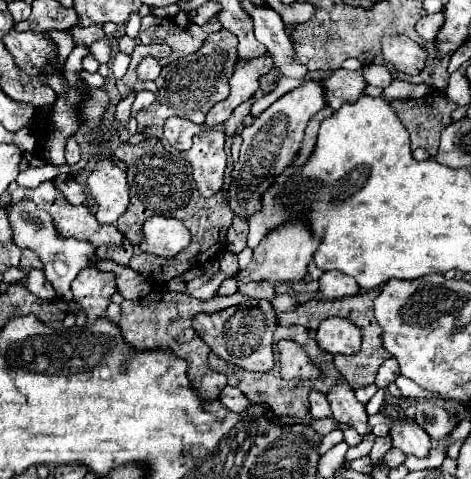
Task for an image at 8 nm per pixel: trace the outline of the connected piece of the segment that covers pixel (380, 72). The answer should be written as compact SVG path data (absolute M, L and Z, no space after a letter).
M375 65L363 67L363 77L369 85L377 85L381 89L387 87L387 67L375 67Z

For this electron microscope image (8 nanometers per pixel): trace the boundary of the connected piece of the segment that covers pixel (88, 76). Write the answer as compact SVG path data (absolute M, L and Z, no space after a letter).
M98 72L95 73L81 73L81 81L87 83L89 87L104 89L105 78L102 77Z

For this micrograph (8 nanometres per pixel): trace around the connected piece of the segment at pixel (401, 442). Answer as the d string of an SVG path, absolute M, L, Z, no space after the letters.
M395 405L383 407L381 413L393 417L393 429L389 431L389 435L393 437L393 447L399 447L405 455L429 457L431 437L423 429L415 427L415 423L409 419L399 421L399 411Z

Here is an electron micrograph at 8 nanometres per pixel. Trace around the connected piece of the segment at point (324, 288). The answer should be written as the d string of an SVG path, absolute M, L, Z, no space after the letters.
M327 271L321 275L321 287L319 293L325 299L341 299L341 297L351 297L361 291L357 281L353 277L347 277L339 271Z

